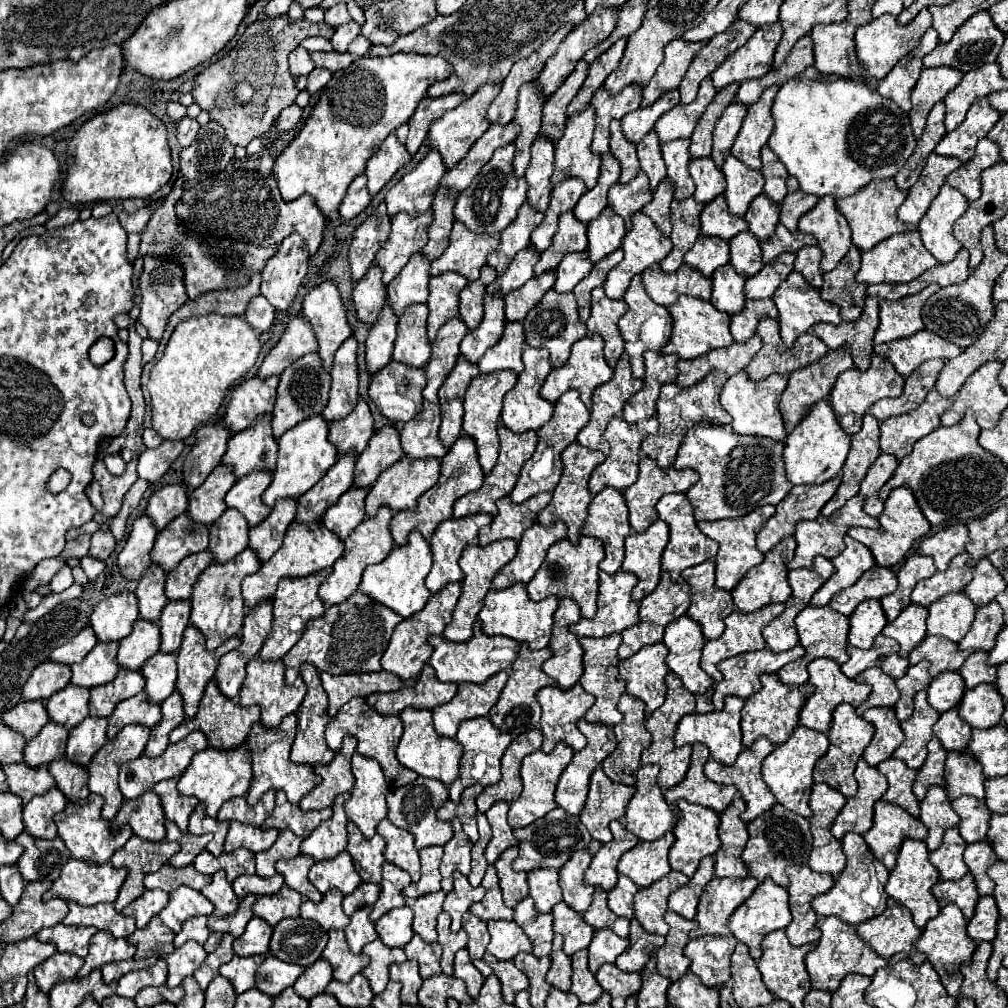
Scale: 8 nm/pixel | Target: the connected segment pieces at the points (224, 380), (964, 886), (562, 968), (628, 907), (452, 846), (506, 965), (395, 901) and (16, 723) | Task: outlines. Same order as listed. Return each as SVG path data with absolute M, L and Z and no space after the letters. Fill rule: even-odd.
M205 314L181 322L169 338L163 358L149 378L153 404L151 426L165 440L185 440L221 406L227 390L255 366L261 352L259 332L241 316Z
M967 874L963 880L955 880L955 882L939 880L933 886L933 896L939 900L939 904L947 904L947 902L957 904L961 908L965 920L971 918L975 904L979 900L979 894L975 890L975 882L973 882L971 874Z
M559 934L553 940L551 968L545 976L545 980L563 992L567 992L571 988L571 958L563 954L563 938Z
M619 876L617 886L609 892L609 908L623 918L633 918L633 896L639 888L627 876Z
M453 818L451 820L451 826L453 826L453 838L443 846L445 854L443 854L443 860L441 860L441 874L443 874L443 880L441 880L441 888L445 894L449 894L453 890L453 872L459 870L461 874L469 874L471 866L469 866L469 850L471 850L471 840L467 838L467 834L463 834L463 828L459 826L459 820Z
M489 952L485 954L485 962L493 968L495 976L499 978L501 994L503 994L503 1000L507 1004L513 1004L513 998L517 992L529 988L529 980L525 978L525 974L521 970L517 970L513 966L513 962L501 962L501 960L493 958Z
M383 864L383 880L381 880L381 894L379 900L373 904L371 920L377 922L385 912L397 906L405 906L401 890L411 882L409 874L395 864Z
M43 700L19 702L13 710L9 710L3 716L3 724L9 726L11 730L23 734L27 742L33 740L47 722L49 722L49 716L45 712L45 702Z

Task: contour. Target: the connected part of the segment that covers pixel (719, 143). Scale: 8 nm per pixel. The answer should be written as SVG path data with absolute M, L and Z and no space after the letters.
M733 102L725 108L723 116L717 120L713 130L713 154L711 154L717 168L721 168L725 158L731 154L733 140L739 134L745 114L747 114L747 106Z

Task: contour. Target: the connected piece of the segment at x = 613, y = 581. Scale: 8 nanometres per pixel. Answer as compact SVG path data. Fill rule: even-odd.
M599 572L599 596L597 596L597 614L591 620L579 620L577 624L571 626L571 632L575 636L589 636L589 638L603 638L609 634L619 634L621 630L633 626L639 622L639 604L631 600L631 590L637 584L637 578L629 572L615 572L615 574L607 574L607 572Z

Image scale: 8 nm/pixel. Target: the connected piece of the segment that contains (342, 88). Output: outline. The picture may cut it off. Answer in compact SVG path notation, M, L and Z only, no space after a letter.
M397 52L391 56L379 56L379 58L365 56L355 60L349 68L335 72L327 84L329 88L323 88L319 102L315 104L311 116L305 120L299 134L275 158L273 176L277 180L283 200L291 202L303 194L309 194L315 198L315 204L323 212L323 216L329 216L331 212L335 212L345 198L347 186L353 182L355 176L365 172L367 160L375 154L375 150L383 144L383 140L399 124L409 120L409 116L415 112L417 104L425 96L427 88L437 80L445 80L447 74L451 74L451 64L443 56L425 56L415 52L409 52L409 54Z

